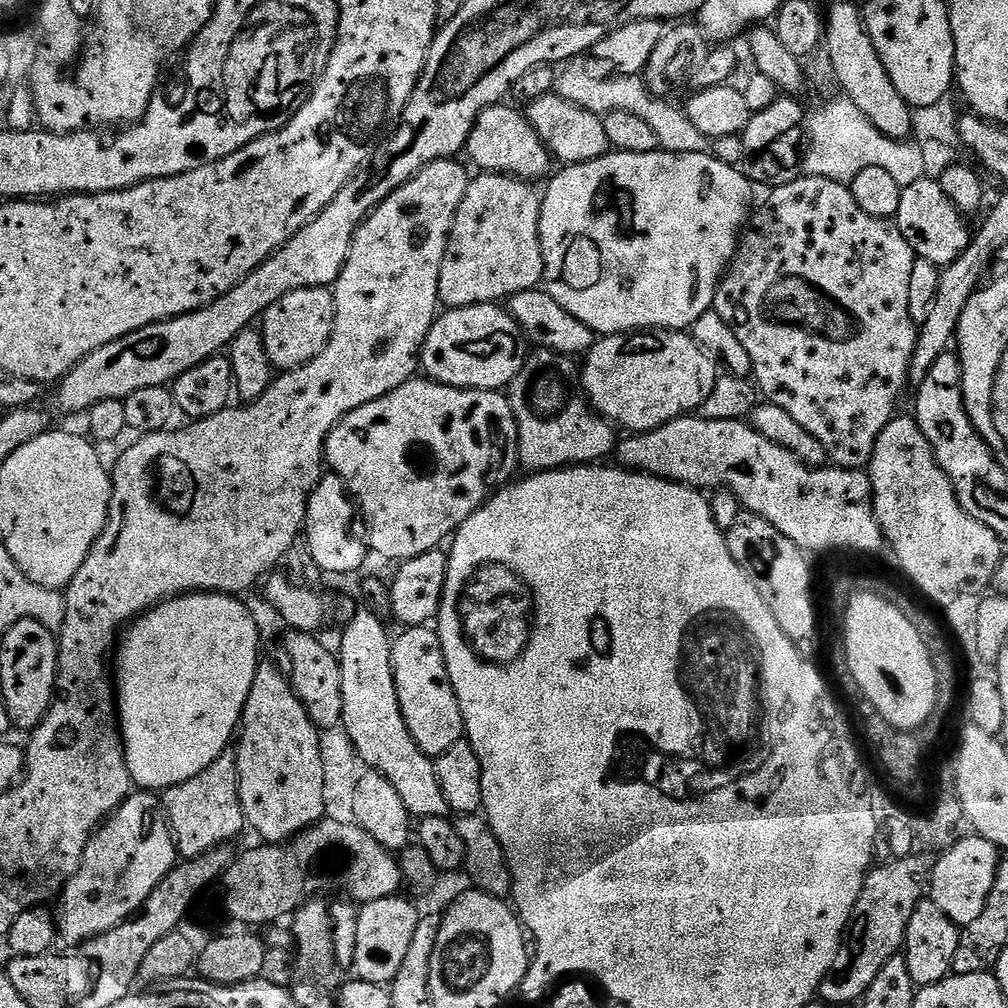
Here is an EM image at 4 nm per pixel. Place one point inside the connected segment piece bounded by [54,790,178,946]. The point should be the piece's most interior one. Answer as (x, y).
(132, 851)

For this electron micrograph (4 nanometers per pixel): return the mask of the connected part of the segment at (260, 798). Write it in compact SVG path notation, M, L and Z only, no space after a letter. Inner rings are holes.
M261 663L254 674L254 686L250 686L244 713L240 715L238 743L234 748L244 819L247 827L253 828L261 836L261 841L269 844L285 843L305 828L316 824L325 815L324 763L320 753L320 736L321 729L316 727L308 711L292 691L291 679L285 673L284 676L280 673L278 665Z

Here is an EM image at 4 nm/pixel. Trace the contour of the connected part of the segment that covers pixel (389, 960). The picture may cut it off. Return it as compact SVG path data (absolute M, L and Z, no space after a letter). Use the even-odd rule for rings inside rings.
M400 894L387 896L359 909L357 949L351 966L355 979L388 986L398 974L398 970L402 970L402 958L406 958L407 952L410 951L410 942L414 942L414 930L418 930L418 922L422 919L421 913L416 913L415 906L402 897Z

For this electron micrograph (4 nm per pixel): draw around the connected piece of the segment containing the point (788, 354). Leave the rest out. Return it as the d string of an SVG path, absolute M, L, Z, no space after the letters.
M804 174L799 180L773 187L769 192L772 193L768 196L768 204L761 208L759 205L751 213L736 245L736 255L716 289L714 311L720 315L722 322L726 322L726 326L730 326L730 330L734 330L734 338L738 338L746 354L750 354L752 376L763 399L774 406L782 406L790 418L796 419L808 433L814 434L814 438L826 446L826 454L835 467L867 469L878 442L878 434L882 434L884 427L897 415L896 403L900 400L900 391L904 384L909 383L908 367L912 365L918 335L918 326L914 318L910 318L910 274L918 257L892 220L874 218L866 214L858 202L854 202L854 194L848 184Z

